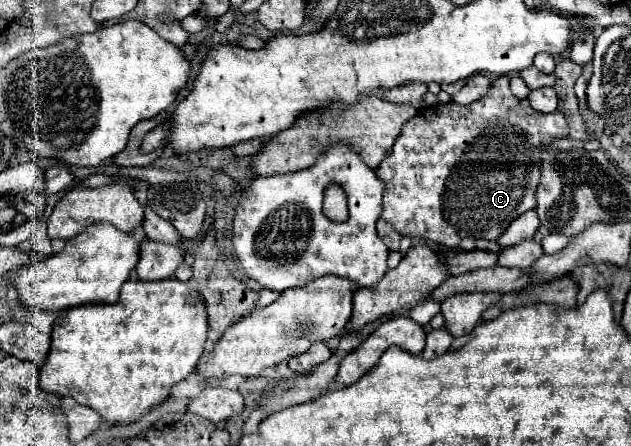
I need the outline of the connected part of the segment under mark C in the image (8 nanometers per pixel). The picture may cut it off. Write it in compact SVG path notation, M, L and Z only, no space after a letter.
M506 75L494 79L488 87L488 95L470 105L450 101L420 109L418 115L402 127L392 153L378 167L378 177L386 183L384 211L376 225L378 235L390 251L398 251L402 237L432 241L448 249L458 247L464 237L498 241L516 217L536 207L536 189L542 173L540 153L550 141L566 135L566 117L560 111L538 113L530 107L528 99L516 99L510 93Z

